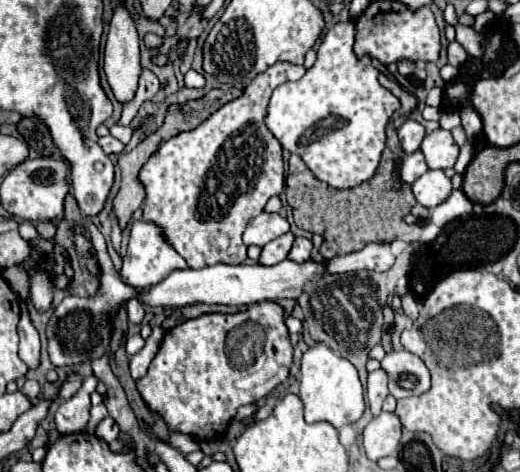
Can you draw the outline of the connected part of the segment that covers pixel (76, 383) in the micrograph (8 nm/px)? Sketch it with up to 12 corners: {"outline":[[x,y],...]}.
{"outline":[[69,376],[61,386],[61,398],[71,398],[79,386],[79,376]]}

